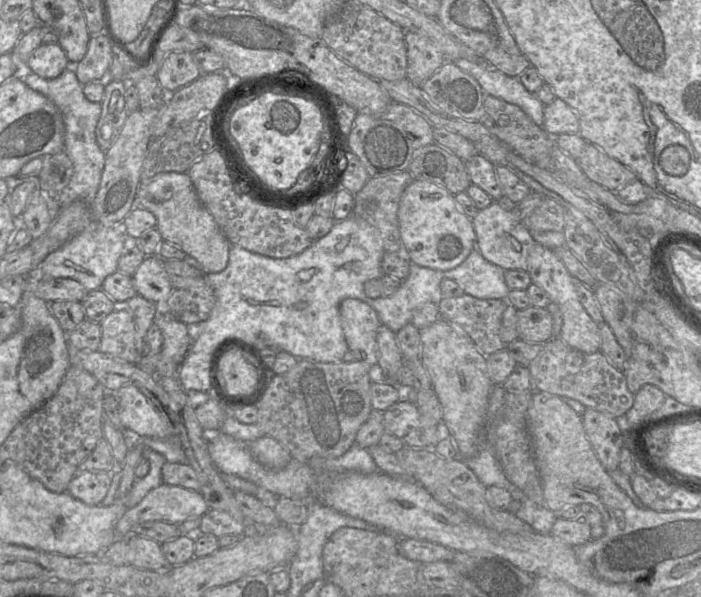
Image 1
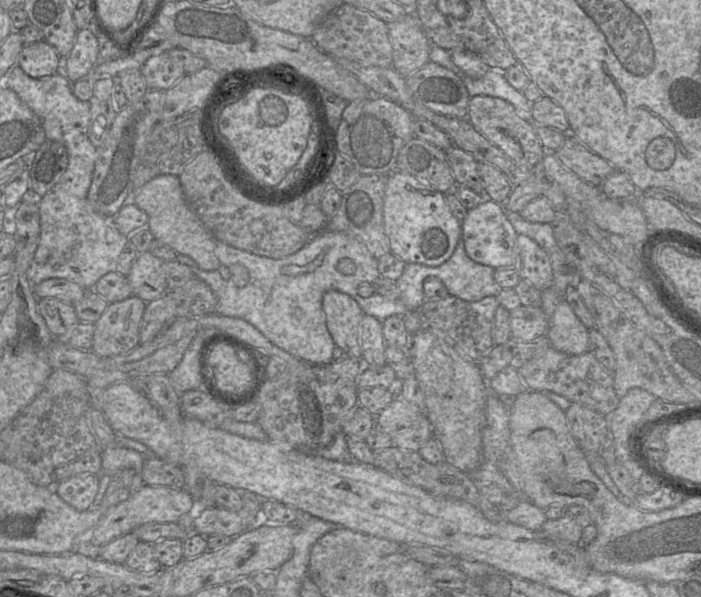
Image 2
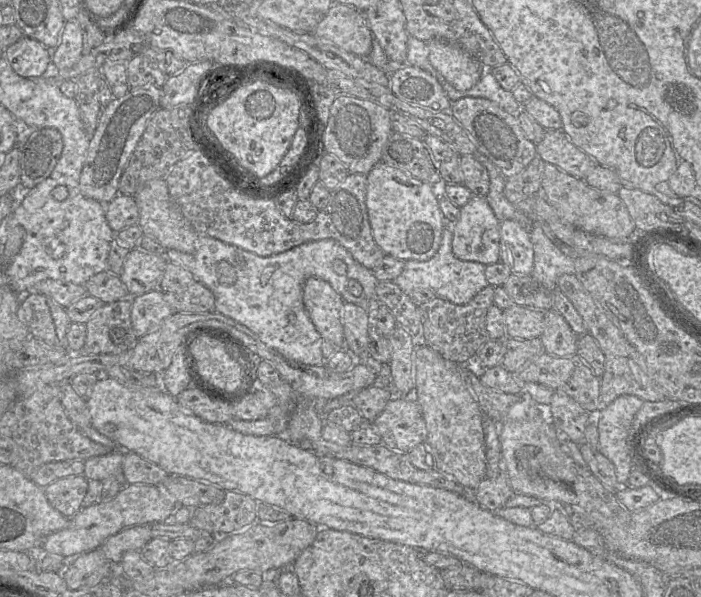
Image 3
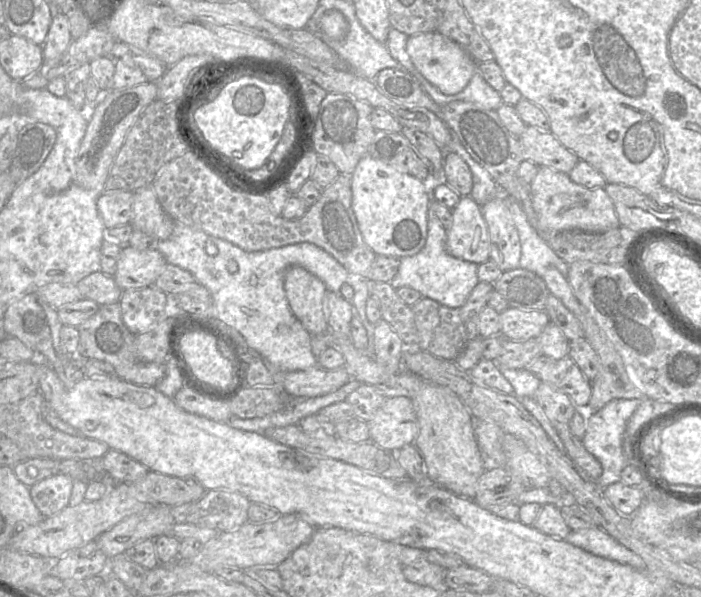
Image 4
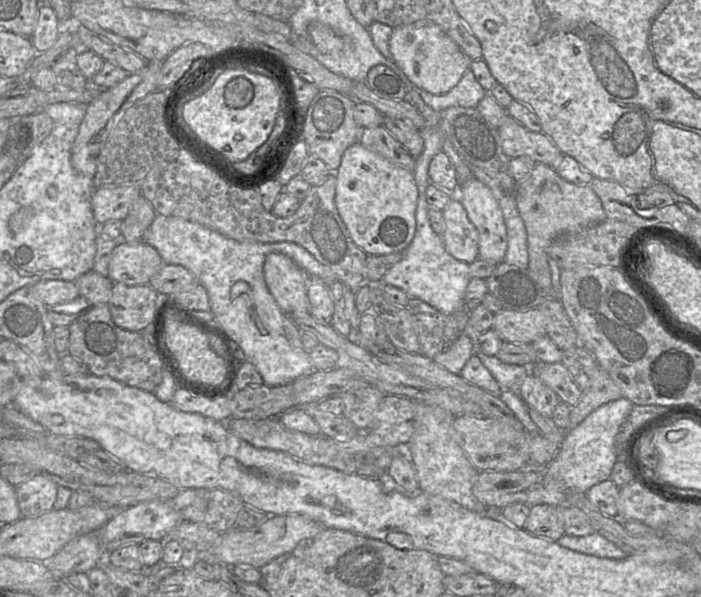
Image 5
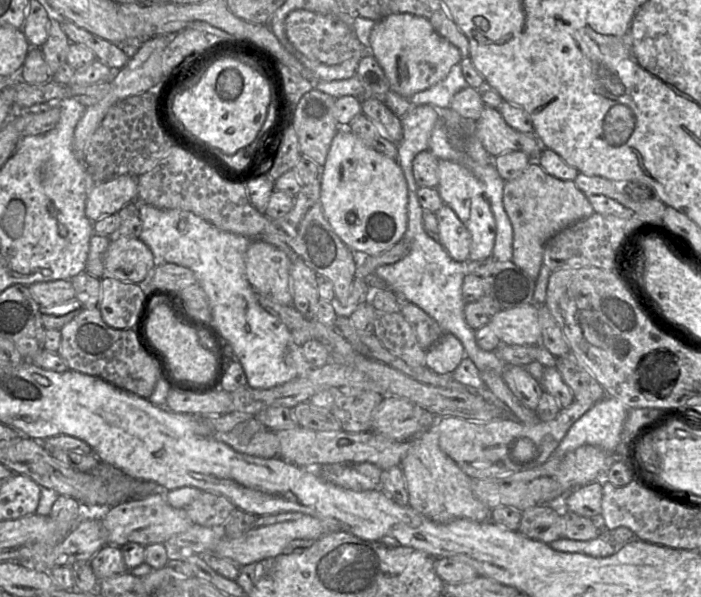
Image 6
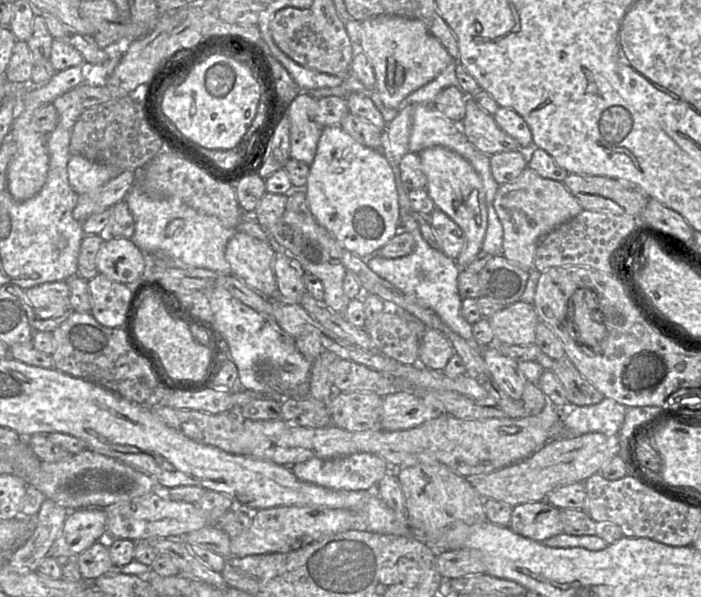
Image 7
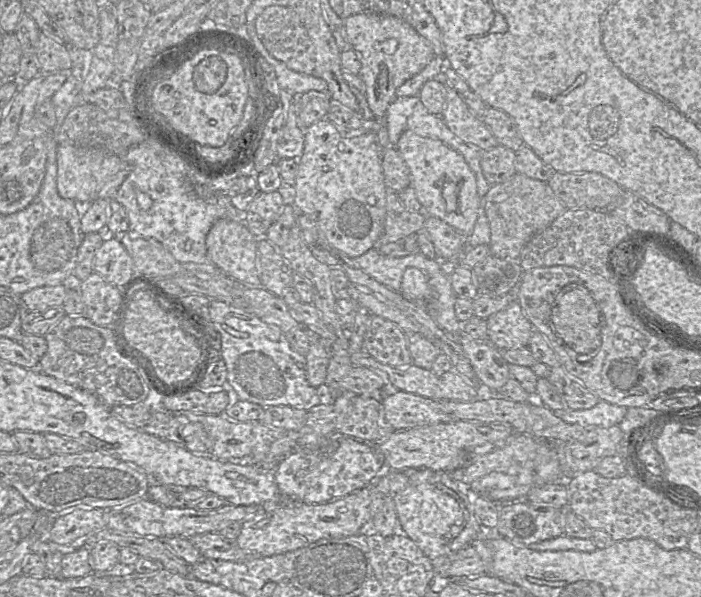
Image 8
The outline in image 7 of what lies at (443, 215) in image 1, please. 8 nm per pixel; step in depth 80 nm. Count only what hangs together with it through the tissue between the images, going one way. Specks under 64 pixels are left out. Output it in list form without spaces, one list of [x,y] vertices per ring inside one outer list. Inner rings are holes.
[[[340,126],[323,127],[304,190],[315,220],[347,251],[368,258],[400,230],[400,205],[393,169],[383,153],[368,148]]]

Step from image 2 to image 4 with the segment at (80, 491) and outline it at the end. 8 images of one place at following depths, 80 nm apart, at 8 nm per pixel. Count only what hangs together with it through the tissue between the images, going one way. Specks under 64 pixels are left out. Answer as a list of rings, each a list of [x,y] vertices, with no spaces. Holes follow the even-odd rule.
[[[57,474],[29,487],[30,495],[42,515],[49,517],[69,505],[73,485],[71,477]]]

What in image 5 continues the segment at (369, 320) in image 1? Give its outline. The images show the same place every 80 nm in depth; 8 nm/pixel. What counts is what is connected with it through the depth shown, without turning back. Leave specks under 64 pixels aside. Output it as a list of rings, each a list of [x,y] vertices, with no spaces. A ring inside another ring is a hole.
[[[270,253],[265,258],[263,273],[268,290],[286,314],[309,313],[307,272],[287,256]]]

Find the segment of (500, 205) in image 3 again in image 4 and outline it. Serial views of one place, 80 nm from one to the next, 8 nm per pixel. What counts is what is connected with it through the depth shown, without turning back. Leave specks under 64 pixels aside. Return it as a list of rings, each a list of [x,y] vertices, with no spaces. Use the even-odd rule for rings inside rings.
[[[454,136],[454,140],[450,145],[450,151],[460,156],[469,166],[473,175],[473,188],[470,197],[473,198],[479,205],[498,195],[498,185],[491,175],[472,157],[467,154],[466,150]]]

